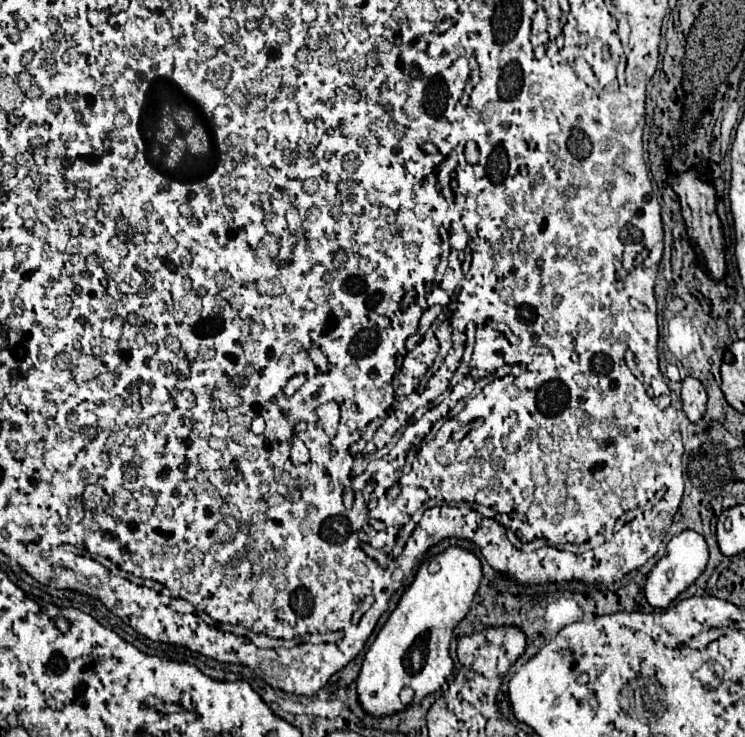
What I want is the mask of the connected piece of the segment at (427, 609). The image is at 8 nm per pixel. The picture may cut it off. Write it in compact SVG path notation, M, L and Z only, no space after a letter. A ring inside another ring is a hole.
M460 547L446 549L444 553L428 559L418 569L414 583L404 591L398 607L392 611L392 615L388 617L386 625L380 629L380 633L376 635L374 643L370 645L370 649L368 649L368 653L364 657L356 689L358 689L360 705L362 705L362 709L366 713L370 713L376 719L396 715L396 713L406 709L406 705L400 703L400 691L404 687L410 687L414 691L412 705L416 705L426 695L438 691L446 683L446 679L450 677L452 667L454 667L454 663L450 659L450 653L448 653L448 647L450 647L450 641L452 641L452 631L464 619L464 615L468 613L472 597L478 591L480 579L482 579L482 567L480 567L478 557L472 551L464 551ZM430 561L436 561L438 565L442 565L438 573L430 573L428 571L428 563Z

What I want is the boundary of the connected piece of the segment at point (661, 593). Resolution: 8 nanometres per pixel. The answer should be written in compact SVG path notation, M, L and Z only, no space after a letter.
M682 531L680 535L672 537L666 547L666 555L648 573L646 587L644 587L644 595L648 603L652 607L666 609L682 591L686 591L700 577L706 563L708 563L708 545L702 535L698 535L696 531Z

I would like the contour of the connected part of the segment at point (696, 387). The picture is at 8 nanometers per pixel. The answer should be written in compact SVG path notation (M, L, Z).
M686 377L682 381L682 405L684 405L684 413L688 415L688 419L692 423L696 423L704 417L704 413L706 413L706 389L698 379Z

